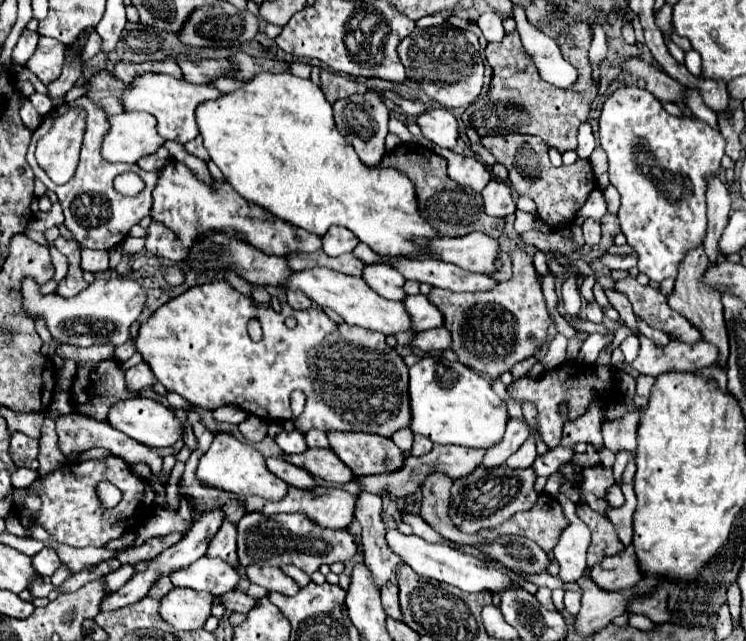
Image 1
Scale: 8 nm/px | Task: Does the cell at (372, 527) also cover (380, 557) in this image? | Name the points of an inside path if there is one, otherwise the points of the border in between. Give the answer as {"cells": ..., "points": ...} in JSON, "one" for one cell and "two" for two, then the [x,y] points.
{"cells":"one","points":[[373,549]]}

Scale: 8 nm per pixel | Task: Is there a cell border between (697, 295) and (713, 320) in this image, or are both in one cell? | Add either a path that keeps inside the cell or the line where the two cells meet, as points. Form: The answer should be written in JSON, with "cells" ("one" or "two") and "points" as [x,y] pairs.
{"cells":"one","points":[[700,310]]}

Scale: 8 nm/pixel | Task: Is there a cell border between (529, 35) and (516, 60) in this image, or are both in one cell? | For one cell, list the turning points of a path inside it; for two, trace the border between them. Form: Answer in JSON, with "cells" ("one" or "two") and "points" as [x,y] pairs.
{"cells":"two","points":[[516,31],[519,33],[525,54],[535,63],[541,78],[561,88],[571,86],[578,78],[578,70],[565,58]]}

